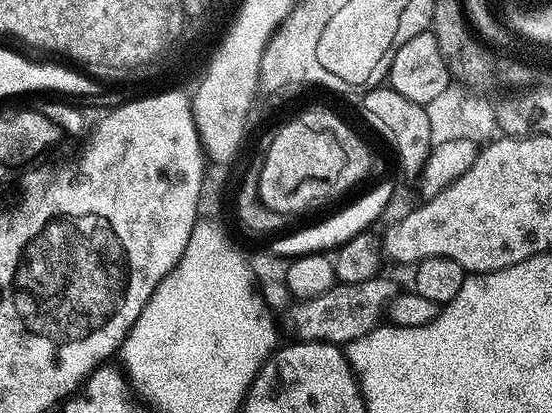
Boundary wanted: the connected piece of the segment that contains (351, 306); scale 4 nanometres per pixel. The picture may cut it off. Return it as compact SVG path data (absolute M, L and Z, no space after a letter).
M385 277L375 278L370 283L350 281L344 285L334 285L330 291L323 293L323 297L307 299L296 304L297 308L293 311L293 331L297 334L295 336L301 341L334 345L355 341L382 322L383 312L394 294L392 291L393 287Z

